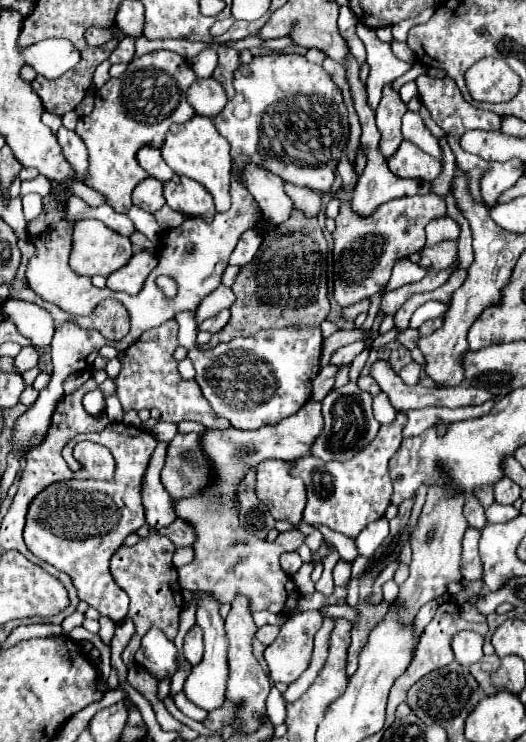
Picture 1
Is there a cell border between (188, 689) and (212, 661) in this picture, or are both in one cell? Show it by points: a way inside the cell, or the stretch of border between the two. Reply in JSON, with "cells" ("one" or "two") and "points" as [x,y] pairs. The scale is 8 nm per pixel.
{"cells":"one","points":[[204,675]]}

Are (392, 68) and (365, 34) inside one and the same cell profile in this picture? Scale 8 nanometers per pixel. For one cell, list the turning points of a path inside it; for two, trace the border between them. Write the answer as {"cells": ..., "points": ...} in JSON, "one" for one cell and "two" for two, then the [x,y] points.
{"cells":"one","points":[[376,53]]}

